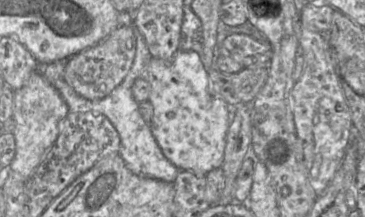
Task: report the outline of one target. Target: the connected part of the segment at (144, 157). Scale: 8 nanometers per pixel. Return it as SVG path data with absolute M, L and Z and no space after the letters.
M135 27L134 30L136 37L136 53L132 67L124 80L104 98L97 100L83 98L69 86L64 78L64 70L68 59L61 59L49 64L39 65L38 71L42 73L49 84L59 92L70 112L99 113L109 119L120 137L119 155L132 173L142 177L174 183L180 169L164 156L151 132L150 125L145 122L140 114L139 103L135 101L132 95L133 83L141 76L142 71L152 58L142 35Z

